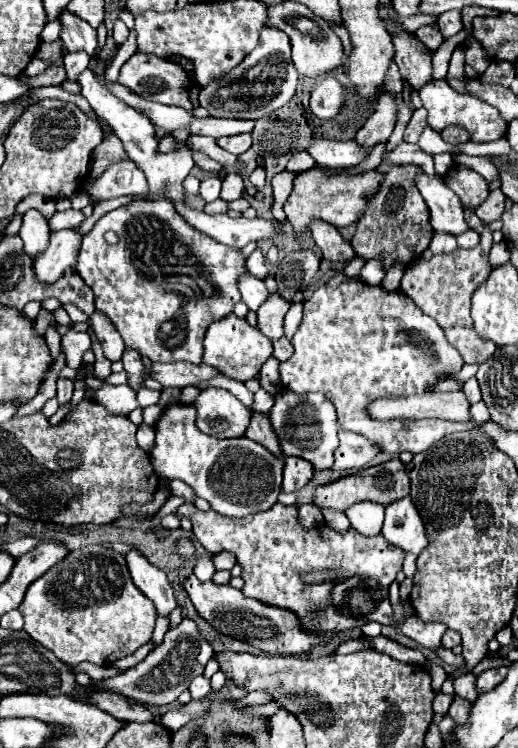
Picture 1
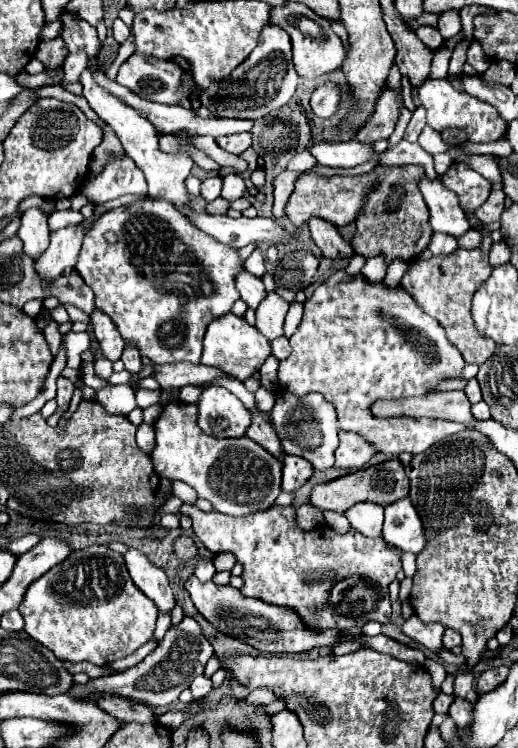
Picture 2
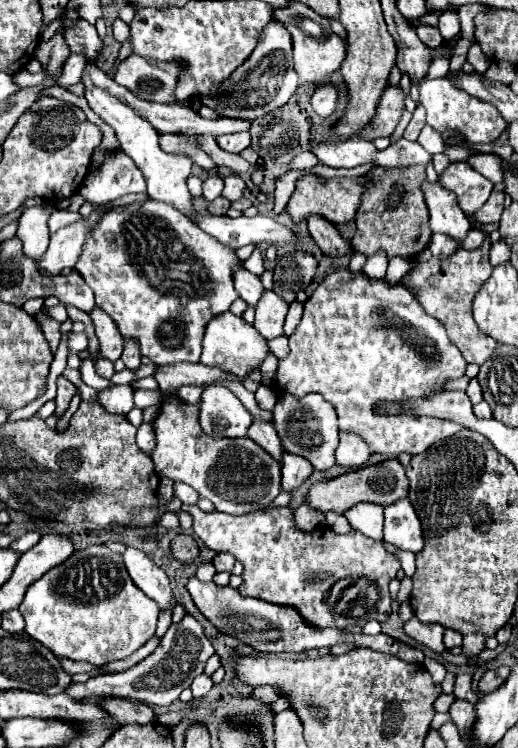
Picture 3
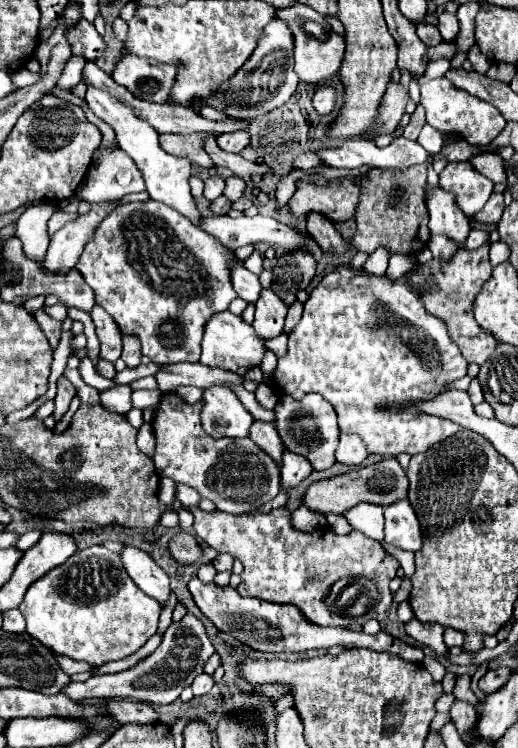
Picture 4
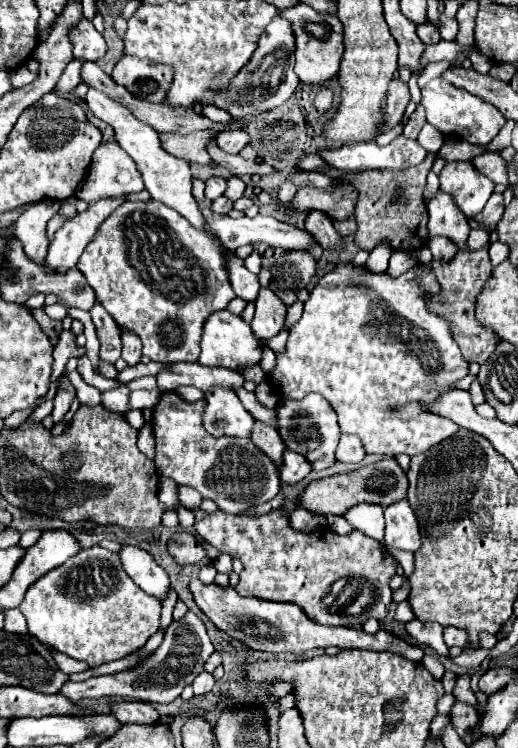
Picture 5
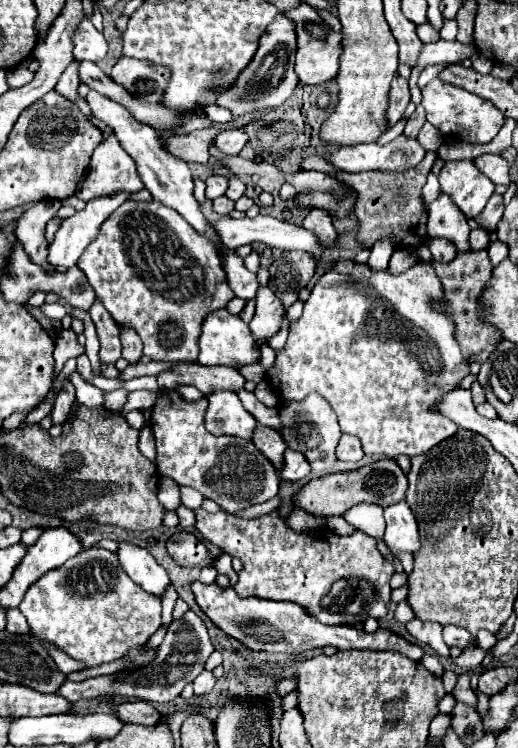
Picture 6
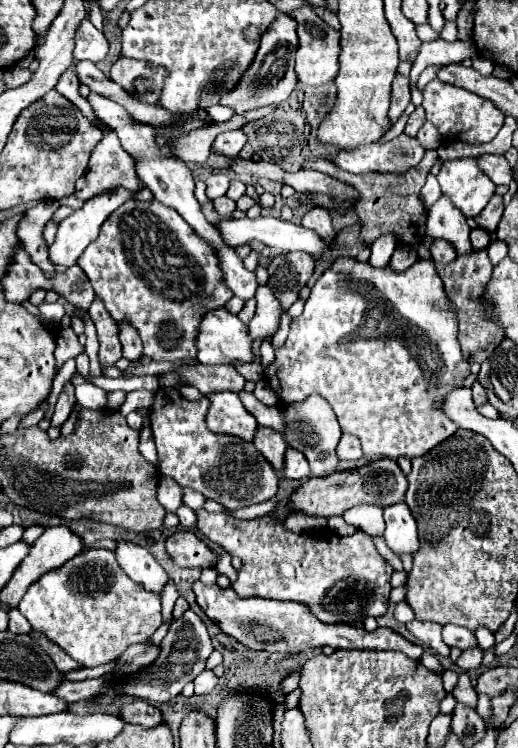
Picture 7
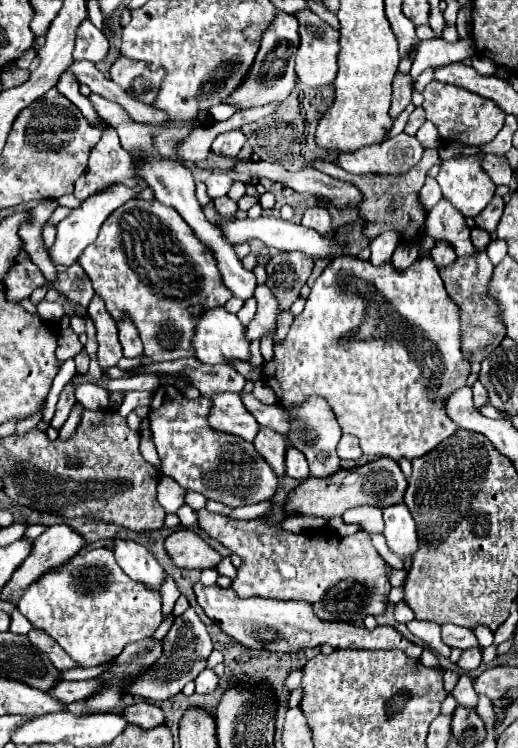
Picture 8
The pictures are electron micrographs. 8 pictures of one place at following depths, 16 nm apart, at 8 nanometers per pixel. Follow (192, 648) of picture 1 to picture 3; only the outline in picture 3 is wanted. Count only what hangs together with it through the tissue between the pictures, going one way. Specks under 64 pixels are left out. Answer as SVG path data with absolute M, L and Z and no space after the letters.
M184 616L180 624L172 624L164 638L160 640L160 646L146 656L140 664L132 666L126 672L118 674L104 674L90 678L86 684L70 684L66 694L74 700L84 698L96 698L96 696L120 696L130 698L148 706L168 706L174 700L178 700L180 692L192 684L192 680L204 672L206 660L214 654L214 648L210 640L204 636L204 630L194 616Z

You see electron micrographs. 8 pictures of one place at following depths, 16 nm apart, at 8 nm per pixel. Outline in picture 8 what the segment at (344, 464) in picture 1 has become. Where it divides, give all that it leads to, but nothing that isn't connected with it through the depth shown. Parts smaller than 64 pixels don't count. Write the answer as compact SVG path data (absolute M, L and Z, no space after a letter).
M342 434L340 442L338 442L338 456L340 456L340 460L358 460L362 456L358 438Z

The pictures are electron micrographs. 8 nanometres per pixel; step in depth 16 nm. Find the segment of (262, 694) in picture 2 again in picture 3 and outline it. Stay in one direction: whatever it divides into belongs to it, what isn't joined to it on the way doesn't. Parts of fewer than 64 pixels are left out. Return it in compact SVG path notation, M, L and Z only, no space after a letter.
M262 686L256 688L250 694L250 697L264 703L273 703L280 697L280 694L275 692L274 688L271 686Z

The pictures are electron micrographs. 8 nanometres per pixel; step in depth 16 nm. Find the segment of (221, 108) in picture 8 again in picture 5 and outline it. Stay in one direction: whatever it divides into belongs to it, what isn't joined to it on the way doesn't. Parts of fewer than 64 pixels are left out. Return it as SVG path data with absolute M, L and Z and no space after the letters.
M206 105L202 109L202 114L213 122L227 122L232 119L232 116L224 109L216 108L212 105Z

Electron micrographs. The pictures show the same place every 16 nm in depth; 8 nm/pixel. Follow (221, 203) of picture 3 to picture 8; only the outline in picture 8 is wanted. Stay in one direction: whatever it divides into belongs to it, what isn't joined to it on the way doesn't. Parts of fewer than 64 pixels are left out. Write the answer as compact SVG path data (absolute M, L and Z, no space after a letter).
M228 196L214 199L213 204L216 211L223 217L233 217L238 211L237 203Z

